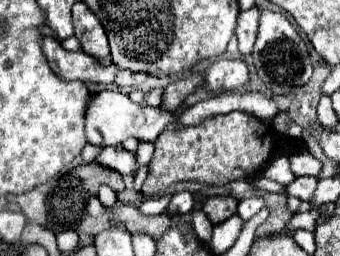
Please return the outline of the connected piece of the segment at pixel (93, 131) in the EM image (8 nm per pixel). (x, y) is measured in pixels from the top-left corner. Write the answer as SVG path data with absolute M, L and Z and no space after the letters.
M98 92L92 96L88 112L86 112L86 138L94 146L120 146L126 138L136 138L140 142L154 142L158 134L168 126L168 122L176 120L174 114L160 114L158 108L148 108L142 104L134 104L122 92Z

